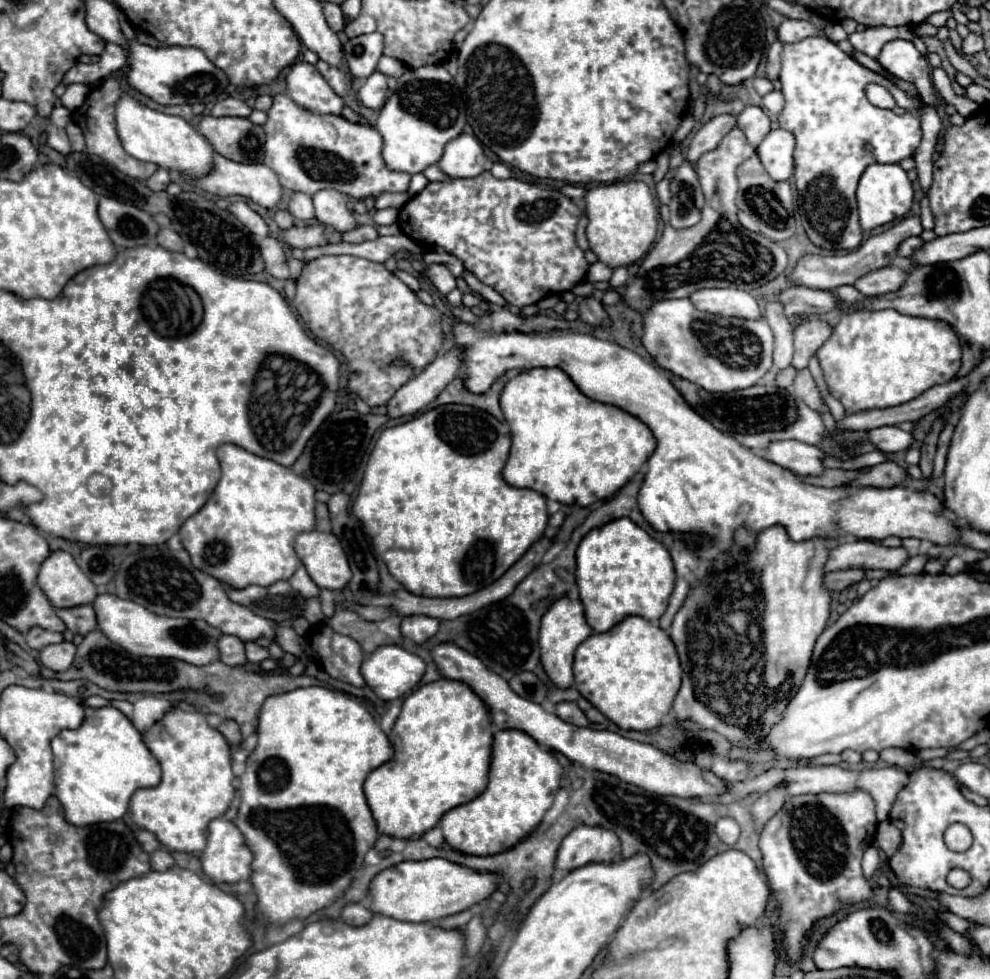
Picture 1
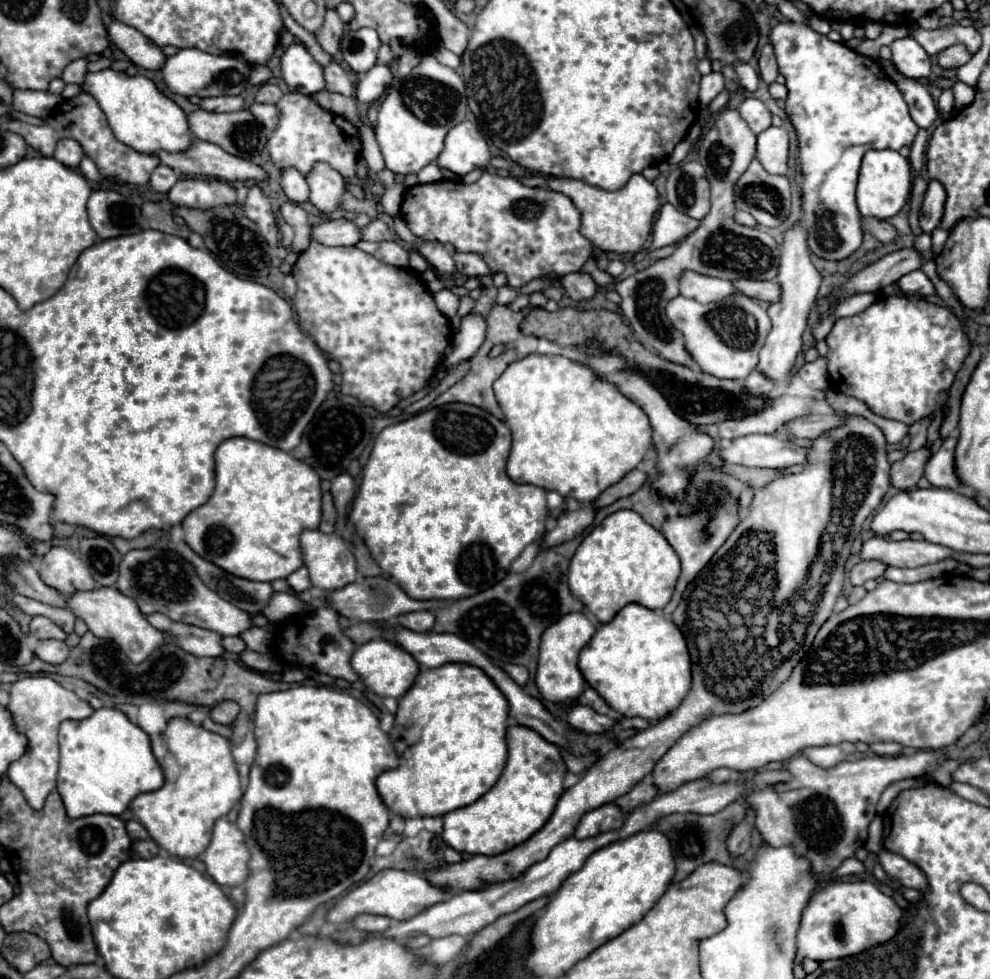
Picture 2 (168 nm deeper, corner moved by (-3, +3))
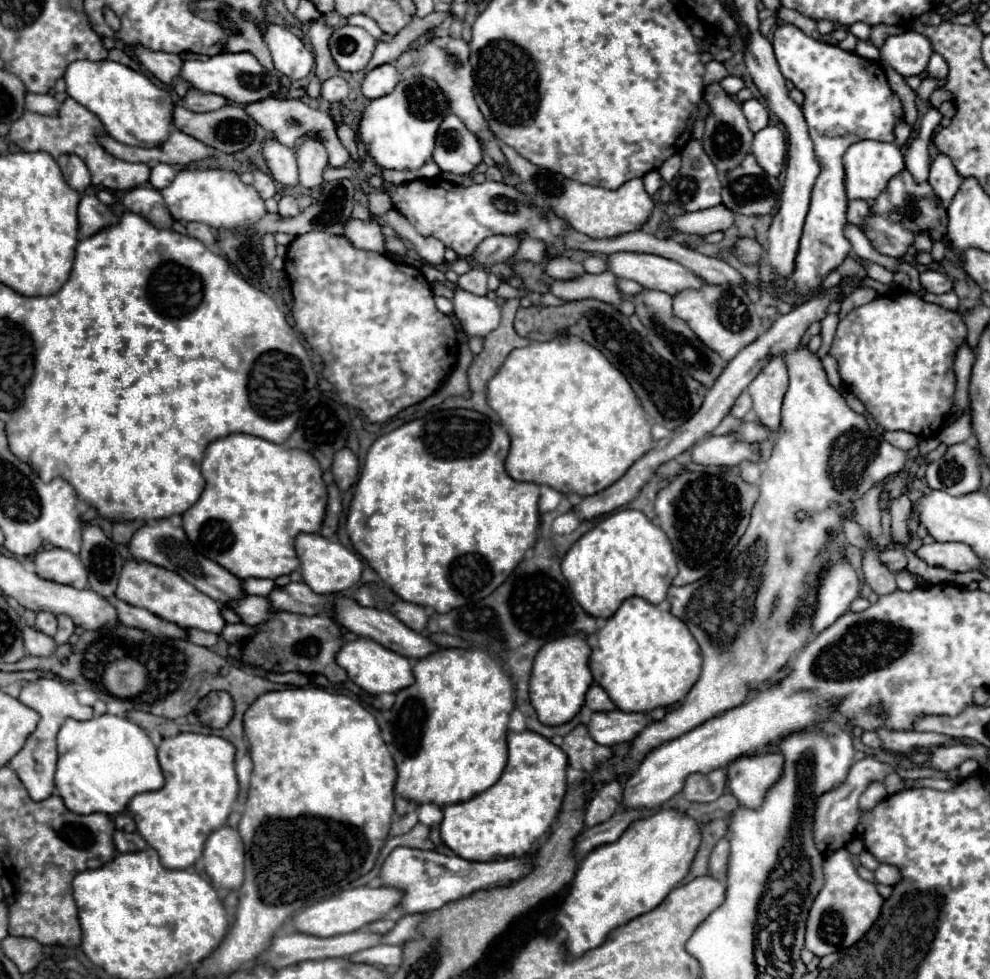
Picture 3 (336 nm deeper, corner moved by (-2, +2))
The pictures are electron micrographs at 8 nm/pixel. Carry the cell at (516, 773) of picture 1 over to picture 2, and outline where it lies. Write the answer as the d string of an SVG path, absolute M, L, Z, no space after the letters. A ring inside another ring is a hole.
M509 727L507 729L507 747L509 747L509 759L507 765L499 777L499 781L493 785L491 791L487 791L481 799L475 803L455 809L451 813L443 815L443 833L441 839L451 845L459 853L469 855L499 855L505 853L525 839L529 839L533 833L537 833L553 813L557 799L563 795L563 777L567 773L567 767L561 757L561 749L547 739L543 739L537 731L529 727Z

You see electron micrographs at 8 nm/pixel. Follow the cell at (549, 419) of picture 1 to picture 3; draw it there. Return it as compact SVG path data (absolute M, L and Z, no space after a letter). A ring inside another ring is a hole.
M558 336L556 340L510 352L500 372L488 382L488 404L512 440L506 472L518 482L544 484L562 494L598 494L620 480L636 460L654 448L650 424L644 418L636 394L628 388L628 380L608 364L600 350L584 344L576 336Z

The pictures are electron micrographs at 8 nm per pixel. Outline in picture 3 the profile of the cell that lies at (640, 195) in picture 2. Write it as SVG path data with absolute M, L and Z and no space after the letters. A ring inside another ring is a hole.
M500 144L500 148L502 148L510 168L522 178L520 188L526 194L532 194L534 200L538 200L540 204L548 204L556 214L566 218L576 232L582 232L582 234L592 236L592 238L616 238L616 236L640 230L648 222L648 218L654 210L654 200L646 192L642 178L628 180L618 190L604 190L604 188L596 188L596 186L568 180L568 178L554 174L546 168L534 166L528 160L524 160L522 156L518 156L506 144Z

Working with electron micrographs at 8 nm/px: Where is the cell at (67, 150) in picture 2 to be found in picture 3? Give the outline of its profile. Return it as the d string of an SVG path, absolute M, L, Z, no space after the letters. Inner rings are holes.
M62 154L56 158L58 160L58 166L62 168L62 174L66 178L66 182L78 190L78 192L84 192L90 184L90 172L84 164L82 158L78 158L76 154Z

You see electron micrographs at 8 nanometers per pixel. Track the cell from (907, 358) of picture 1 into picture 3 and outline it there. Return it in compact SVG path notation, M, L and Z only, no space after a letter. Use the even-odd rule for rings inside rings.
M906 292L906 294L892 294L892 296L878 296L874 298L870 304L864 304L860 308L854 308L844 320L840 320L838 328L836 328L836 336L834 336L834 342L832 342L832 348L830 348L830 354L836 358L838 362L838 372L840 372L840 378L844 382L844 386L866 406L868 414L874 416L874 420L884 428L884 430L904 430L904 432L912 432L916 436L922 436L922 438L930 438L930 436L936 436L940 426L942 426L942 420L944 416L948 414L950 406L952 406L952 394L954 394L954 388L956 388L956 378L954 378L954 358L956 358L956 352L958 348L964 344L966 340L966 324L962 320L962 316L954 310L946 310L938 304L930 304L922 298L918 298L916 294L912 292Z

